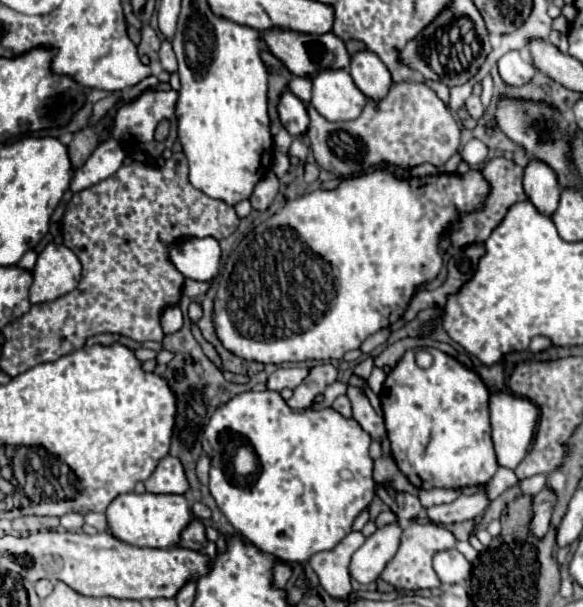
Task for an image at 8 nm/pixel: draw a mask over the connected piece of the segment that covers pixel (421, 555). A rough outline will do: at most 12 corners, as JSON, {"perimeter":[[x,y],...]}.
{"perimeter":[[412,523],[402,533],[382,579],[396,589],[434,589],[436,551],[456,539],[436,523]]}

